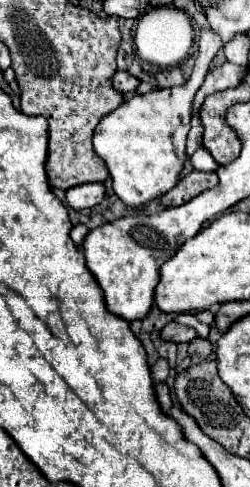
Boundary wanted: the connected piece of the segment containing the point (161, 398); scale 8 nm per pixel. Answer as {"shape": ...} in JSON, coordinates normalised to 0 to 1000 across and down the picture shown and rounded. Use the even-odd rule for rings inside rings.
{"shape":[[[620,786],[628,823],[652,848],[672,850],[692,828],[680,815],[680,801],[660,786]]]}

